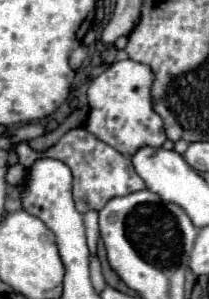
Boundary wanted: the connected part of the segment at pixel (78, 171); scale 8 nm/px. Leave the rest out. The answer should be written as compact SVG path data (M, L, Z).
M77 127L67 131L57 145L53 145L51 149L47 149L45 153L37 153L33 151L27 143L17 143L17 157L19 163L23 167L31 167L35 159L39 157L55 157L63 163L67 163L73 171L73 199L75 199L75 207L77 211L85 213L85 211L101 211L105 207L105 203L111 197L119 197L119 195L129 195L135 191L145 189L143 179L135 173L131 159L119 151L115 151L113 147L109 147L107 143L99 141L95 135L91 135L85 127Z

